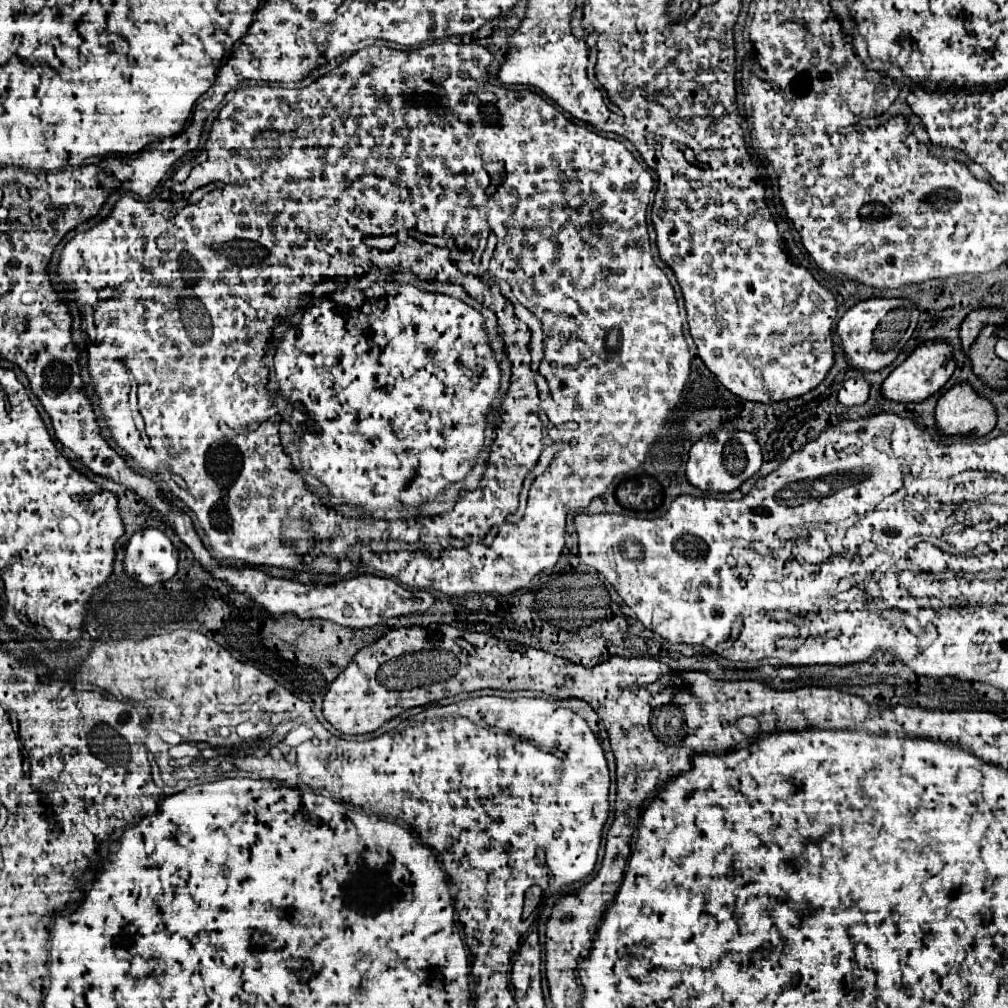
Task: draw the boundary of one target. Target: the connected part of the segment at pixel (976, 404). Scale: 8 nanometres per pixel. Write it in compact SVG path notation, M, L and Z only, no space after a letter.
M958 384L954 388L950 388L936 406L936 422L940 432L952 436L952 434L962 434L962 436L972 436L972 438L980 438L986 436L988 432L994 430L996 426L996 408L990 400L986 400L984 396L978 396L970 384Z

